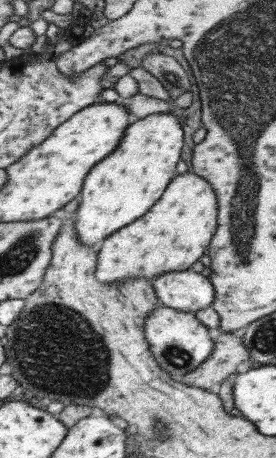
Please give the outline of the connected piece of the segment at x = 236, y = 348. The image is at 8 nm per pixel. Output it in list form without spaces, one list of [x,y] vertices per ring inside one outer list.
[[[222,331],[214,340],[211,355],[207,356],[197,368],[176,377],[183,385],[199,387],[205,391],[211,391],[213,385],[219,385],[223,379],[227,379],[239,362],[249,357],[247,349],[243,347],[241,338],[231,333]]]

